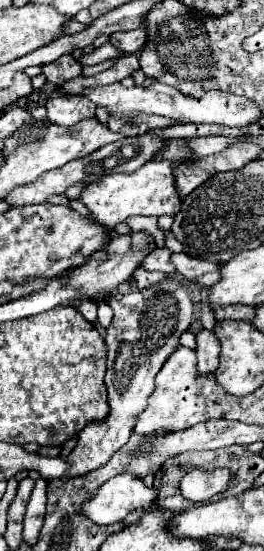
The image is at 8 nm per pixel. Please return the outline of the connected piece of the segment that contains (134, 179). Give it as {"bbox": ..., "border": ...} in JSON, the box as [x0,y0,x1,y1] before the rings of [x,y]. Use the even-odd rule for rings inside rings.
{"bbox":[80,161,182,231],"border":[[[148,161],[134,173],[104,175],[100,181],[82,189],[80,201],[90,209],[92,219],[106,225],[110,231],[114,231],[114,225],[124,223],[132,215],[176,215],[182,199],[174,181],[174,165],[178,165],[178,161]]]}

